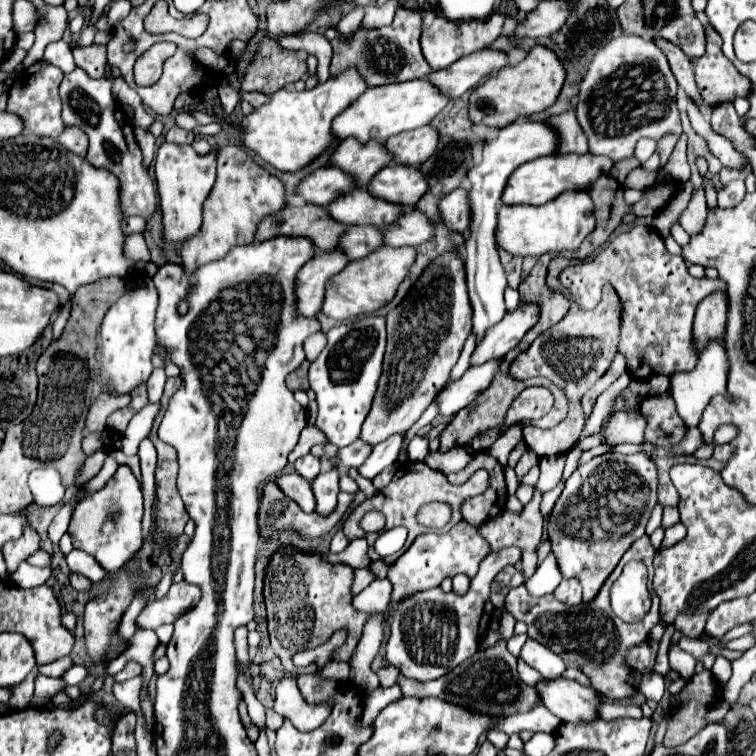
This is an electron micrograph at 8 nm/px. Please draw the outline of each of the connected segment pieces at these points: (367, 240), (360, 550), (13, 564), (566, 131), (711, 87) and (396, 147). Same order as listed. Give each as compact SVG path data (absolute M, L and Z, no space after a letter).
M351 226L337 244L345 250L349 260L359 260L383 246L383 230L371 226Z
M355 538L355 540L349 540L347 548L339 554L327 554L327 560L331 564L347 564L351 568L361 568L361 566L369 566L371 564L371 558L367 556L367 540L365 538Z
M27 526L23 536L17 542L7 542L3 546L3 556L7 562L9 574L13 574L19 568L19 564L27 560L35 550L39 550L39 536L31 526Z
M565 112L561 116L551 116L547 122L551 122L551 126L559 132L561 144L559 144L559 154L585 154L589 152L587 148L587 138L575 118L575 112Z
M707 26L707 52L695 62L695 78L703 100L713 106L717 102L733 100L737 96L747 96L751 82L739 74L727 56L721 52L721 36L715 28Z
M423 126L411 132L401 132L391 136L387 142L387 150L393 154L393 164L419 166L423 160L429 160L435 154L439 144L439 132L431 126Z

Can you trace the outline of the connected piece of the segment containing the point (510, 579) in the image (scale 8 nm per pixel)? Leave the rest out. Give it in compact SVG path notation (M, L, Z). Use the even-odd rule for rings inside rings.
M515 566L503 568L497 574L497 578L495 578L493 586L491 586L491 602L493 602L493 606L495 608L503 608L503 600L507 598L507 592L511 588L515 588L515 586L521 586L523 582L525 582L525 578Z

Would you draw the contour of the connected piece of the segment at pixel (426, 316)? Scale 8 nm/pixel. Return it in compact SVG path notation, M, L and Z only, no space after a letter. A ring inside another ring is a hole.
M443 254L429 264L409 296L387 314L387 352L383 374L361 438L379 444L391 434L403 434L419 420L435 394L447 384L467 336L471 334L471 304L465 286L465 266L459 254Z

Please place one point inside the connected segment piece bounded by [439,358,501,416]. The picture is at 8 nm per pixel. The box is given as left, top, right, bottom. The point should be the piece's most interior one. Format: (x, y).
(458, 394)

